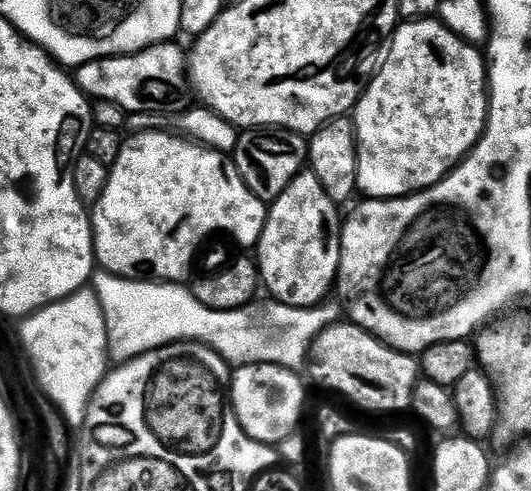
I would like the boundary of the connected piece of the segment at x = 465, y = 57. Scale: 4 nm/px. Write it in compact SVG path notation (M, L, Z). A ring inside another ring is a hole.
M419 18L399 25L391 38L382 65L366 84L352 111L358 133L358 190L367 199L404 198L427 190L446 177L486 131L488 62L477 45L457 38L440 20Z

